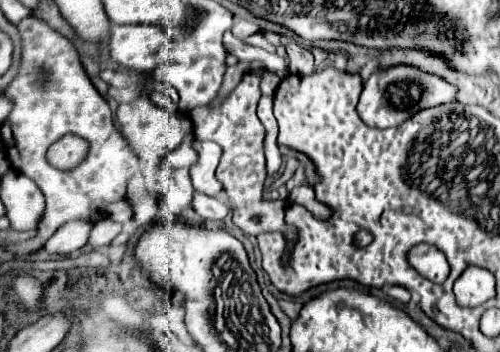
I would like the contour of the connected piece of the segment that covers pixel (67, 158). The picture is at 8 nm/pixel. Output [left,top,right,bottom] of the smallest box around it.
[48,136,88,170]

